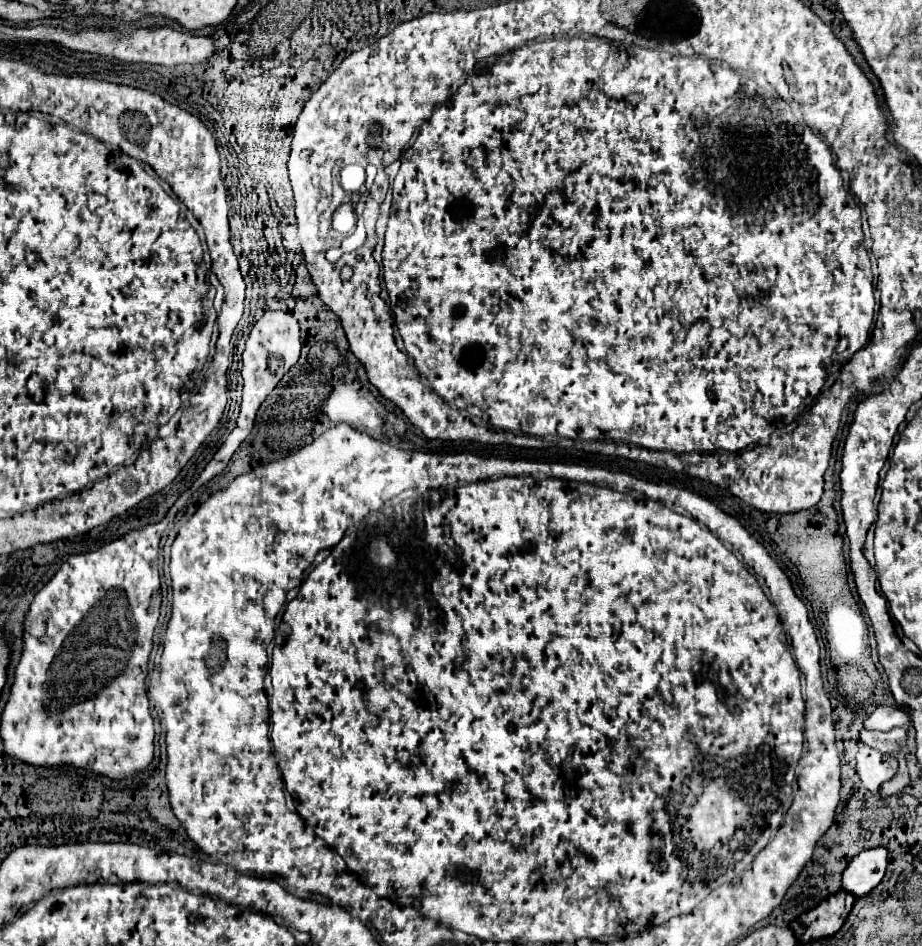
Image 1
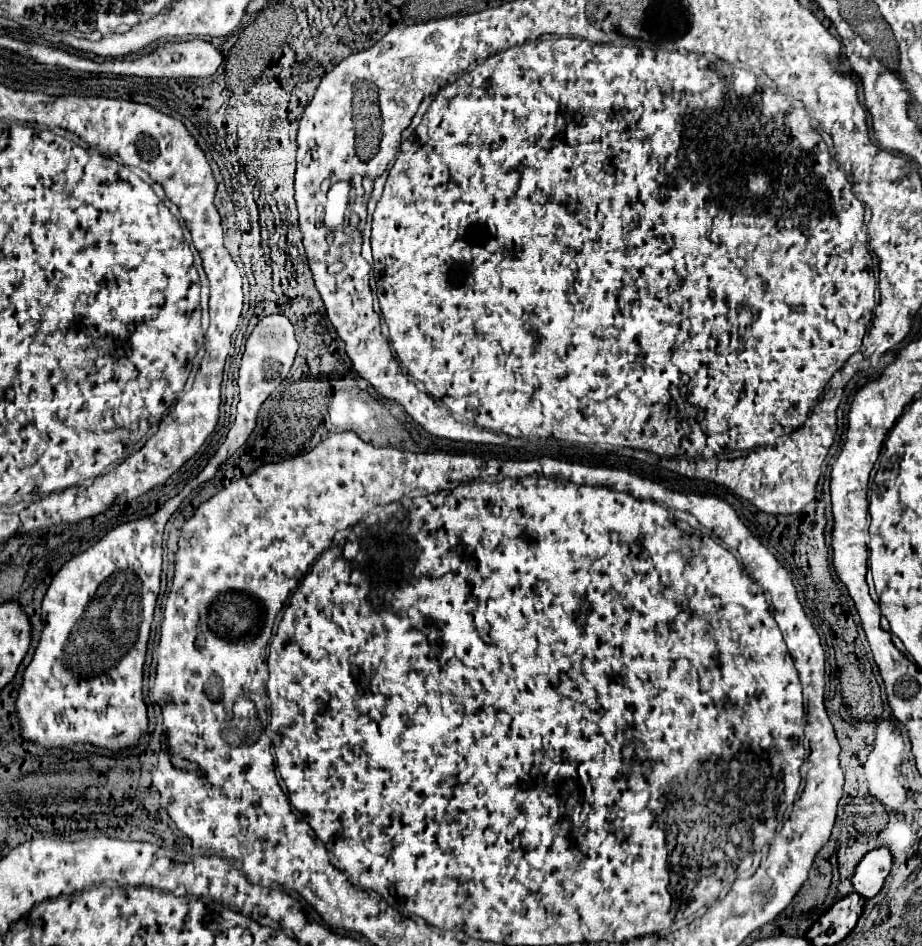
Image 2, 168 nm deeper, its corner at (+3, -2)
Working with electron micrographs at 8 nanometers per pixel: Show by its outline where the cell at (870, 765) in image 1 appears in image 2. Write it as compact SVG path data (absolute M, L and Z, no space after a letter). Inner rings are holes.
M893 720L877 724L875 750L863 764L869 782L869 792L887 808L897 810L905 800L905 790L899 782L899 764L903 760L903 738Z

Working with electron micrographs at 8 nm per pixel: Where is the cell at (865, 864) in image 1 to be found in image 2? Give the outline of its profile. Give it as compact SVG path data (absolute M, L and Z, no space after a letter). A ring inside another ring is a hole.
M877 848L865 854L853 876L855 892L861 894L863 898L877 896L885 878L891 872L891 864L893 864L893 858L887 848Z

